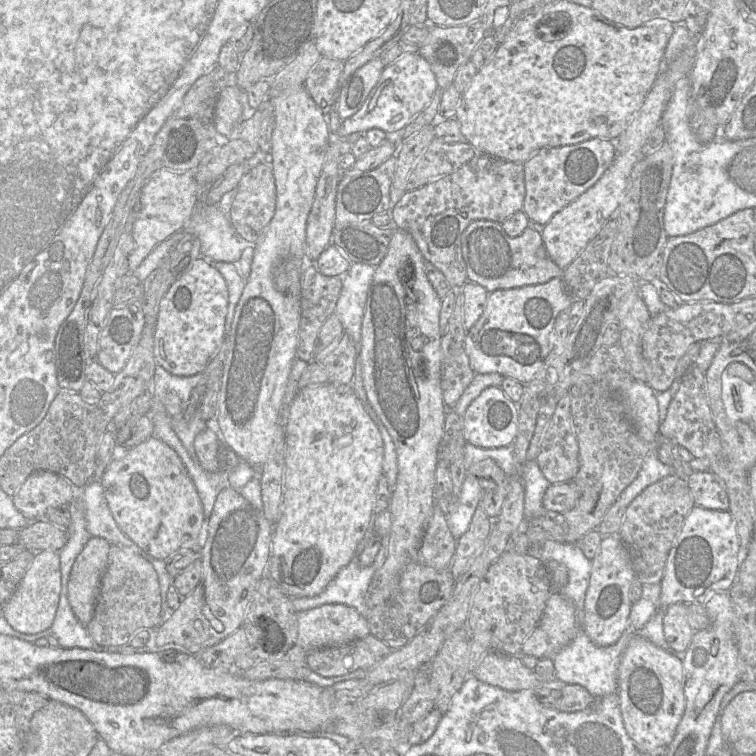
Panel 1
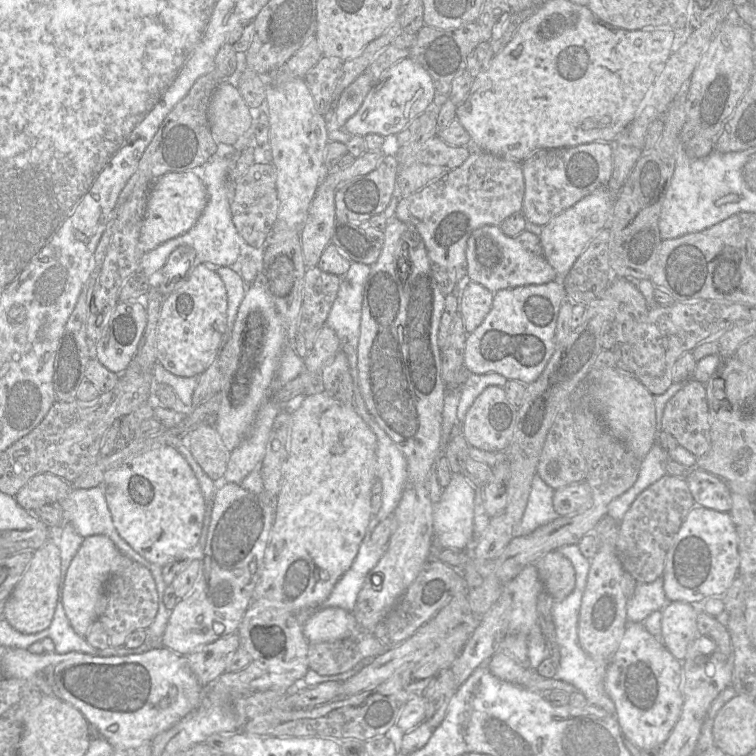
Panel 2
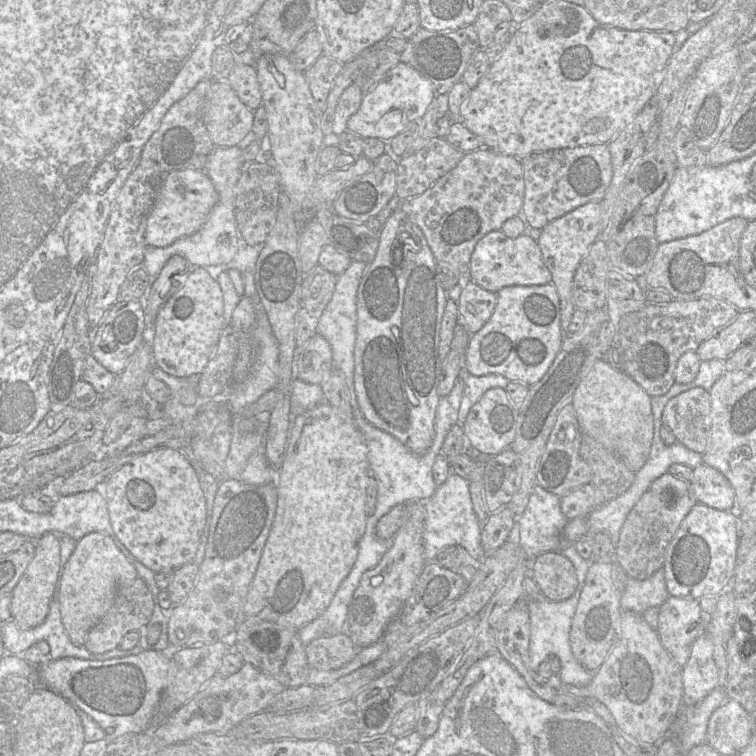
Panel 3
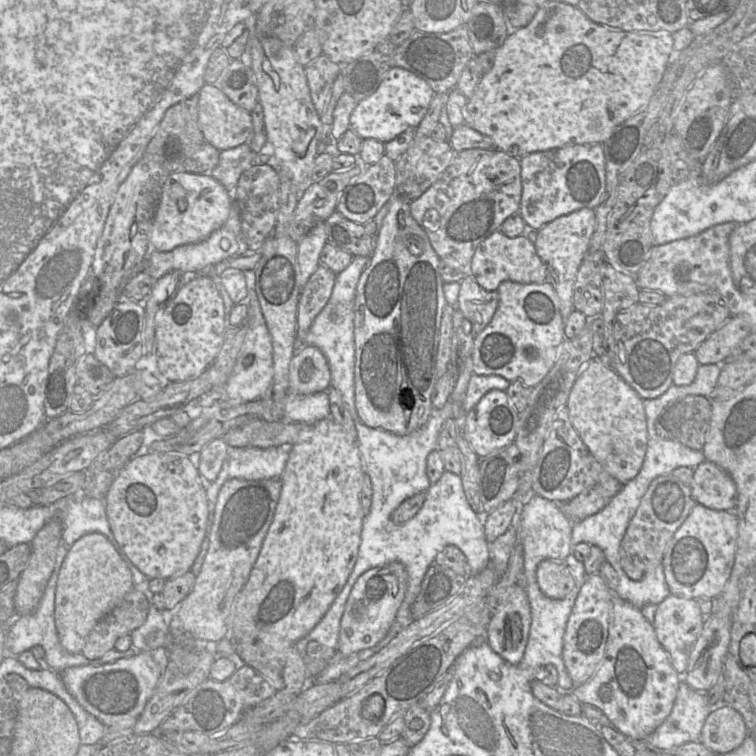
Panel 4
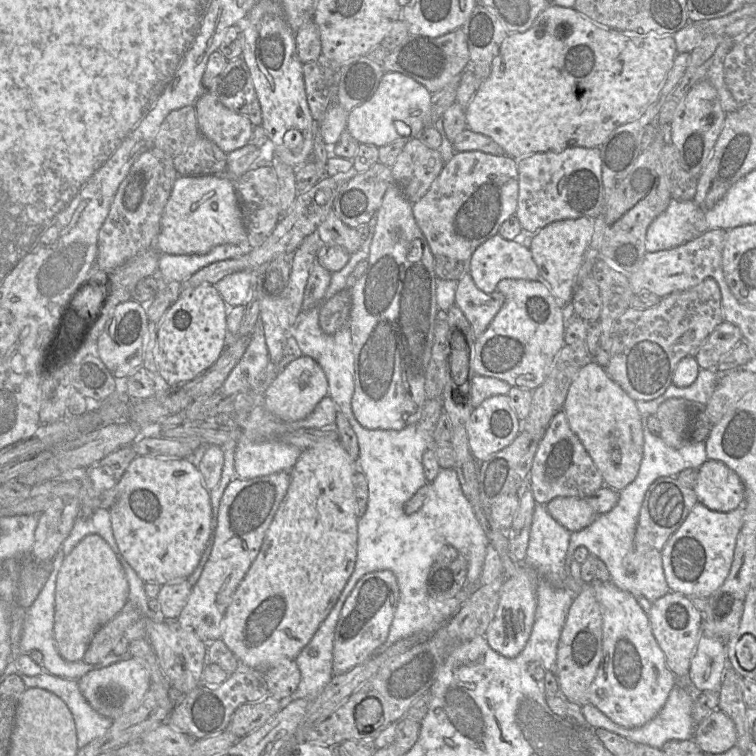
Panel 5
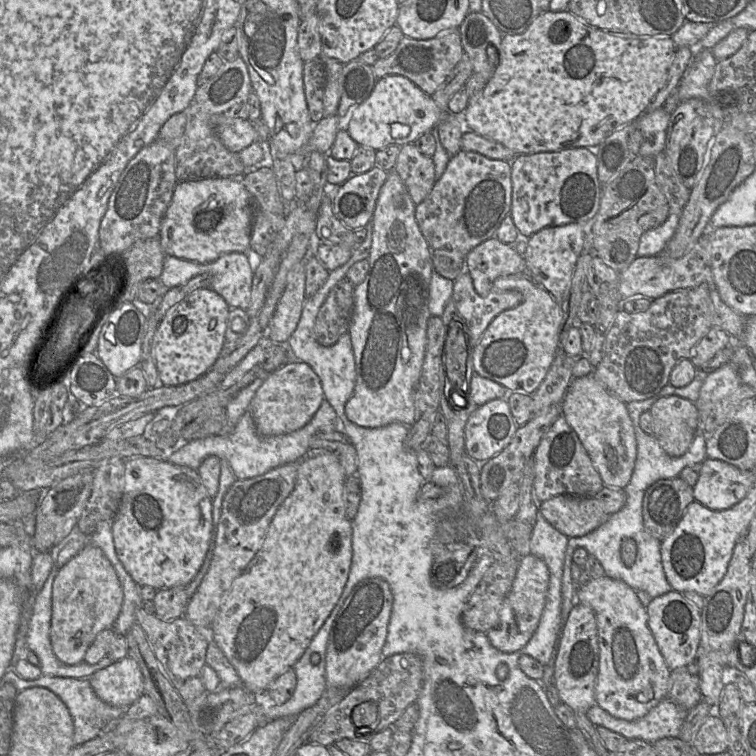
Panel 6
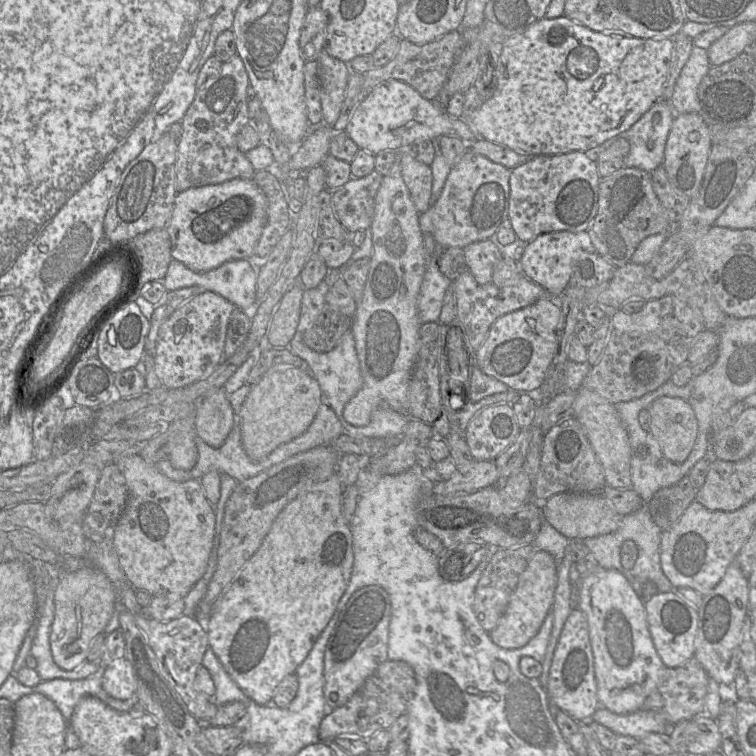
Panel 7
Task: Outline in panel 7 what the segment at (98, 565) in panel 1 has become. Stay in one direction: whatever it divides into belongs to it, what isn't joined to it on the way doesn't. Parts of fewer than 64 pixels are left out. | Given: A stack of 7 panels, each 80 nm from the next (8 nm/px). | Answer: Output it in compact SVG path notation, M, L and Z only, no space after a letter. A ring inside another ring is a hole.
M83 568L60 580L55 590L55 617L50 635L52 656L60 668L74 670L87 661L92 642L104 633L113 616L115 602L115 588L99 569Z

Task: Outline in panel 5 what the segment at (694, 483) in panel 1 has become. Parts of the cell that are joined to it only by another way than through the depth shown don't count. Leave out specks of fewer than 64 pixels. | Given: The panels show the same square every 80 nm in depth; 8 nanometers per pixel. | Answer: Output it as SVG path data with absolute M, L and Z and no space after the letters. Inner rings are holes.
M707 459L699 468L693 486L699 503L715 512L729 512L742 506L745 486L738 474L717 460Z

